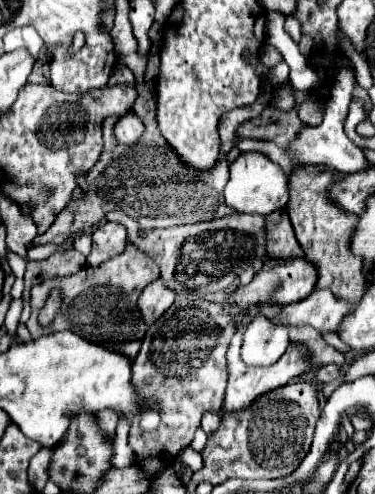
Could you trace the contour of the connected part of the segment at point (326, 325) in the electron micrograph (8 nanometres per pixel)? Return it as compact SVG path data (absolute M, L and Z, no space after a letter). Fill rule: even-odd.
M314 290L310 298L304 298L302 302L294 302L282 310L274 322L286 322L286 324L310 324L316 330L328 330L336 332L340 320L354 310L350 302L342 302L342 298L334 298L330 290Z

